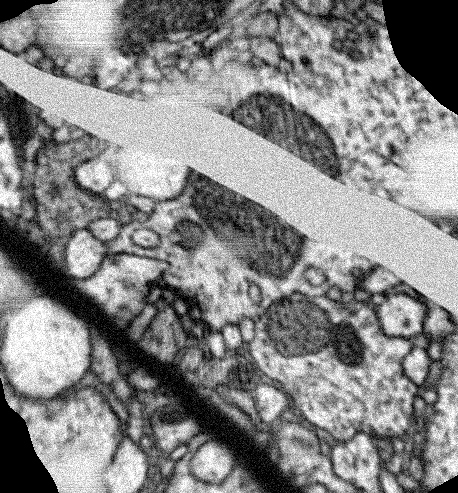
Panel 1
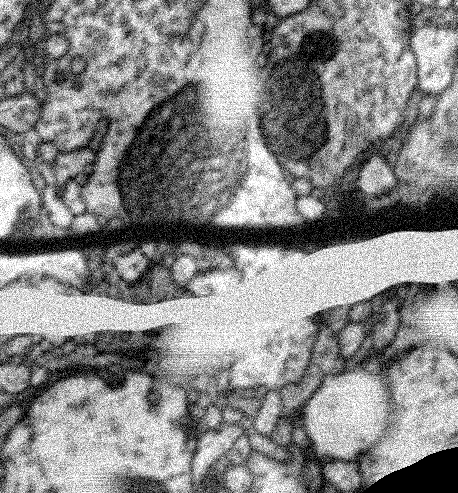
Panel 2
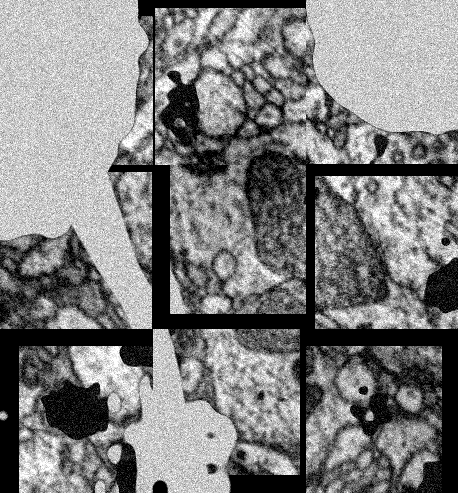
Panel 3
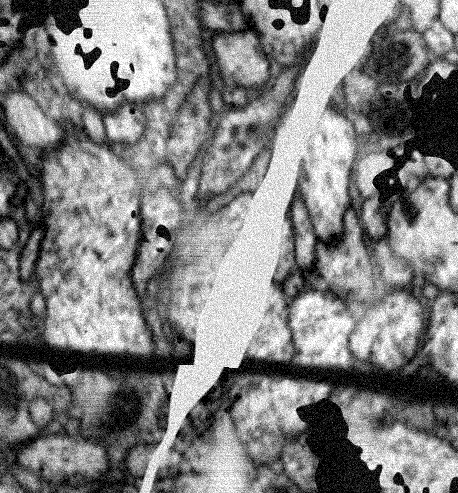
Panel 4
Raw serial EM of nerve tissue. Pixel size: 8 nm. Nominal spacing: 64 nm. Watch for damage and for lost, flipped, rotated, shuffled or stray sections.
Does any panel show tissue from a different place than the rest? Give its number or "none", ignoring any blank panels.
4

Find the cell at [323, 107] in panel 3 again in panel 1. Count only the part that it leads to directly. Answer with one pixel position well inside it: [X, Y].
[223, 56]

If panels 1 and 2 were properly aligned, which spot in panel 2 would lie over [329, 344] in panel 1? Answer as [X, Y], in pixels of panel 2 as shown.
[309, 66]

